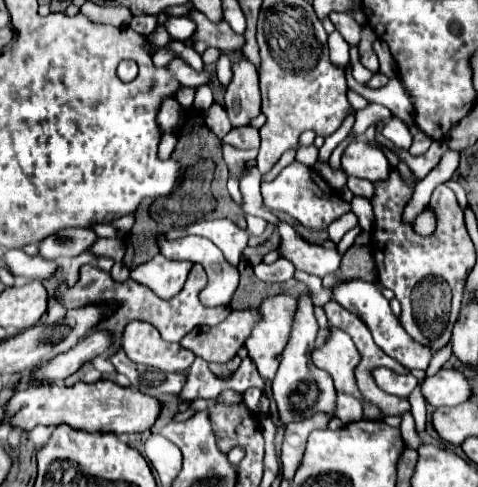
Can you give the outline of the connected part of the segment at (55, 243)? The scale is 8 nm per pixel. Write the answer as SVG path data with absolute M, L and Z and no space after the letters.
M62 229L50 237L46 237L40 243L40 255L44 259L54 259L54 261L68 261L84 251L90 253L90 247L98 241L98 235L92 229Z

